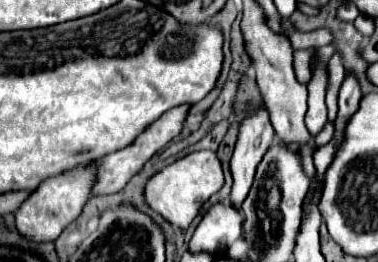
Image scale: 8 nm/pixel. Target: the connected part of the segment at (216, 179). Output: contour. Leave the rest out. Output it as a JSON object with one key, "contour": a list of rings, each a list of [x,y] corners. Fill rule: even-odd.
{"contour":[[[200,150],[192,152],[172,164],[168,164],[164,170],[156,172],[144,190],[146,202],[152,210],[160,212],[166,220],[170,220],[178,228],[188,228],[190,222],[198,216],[200,208],[206,200],[210,200],[212,194],[216,194],[224,186],[224,174],[222,164],[212,150]]]}

